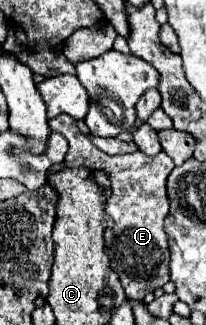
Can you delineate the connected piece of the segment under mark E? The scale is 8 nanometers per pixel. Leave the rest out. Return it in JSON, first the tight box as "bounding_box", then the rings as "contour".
{"bounding_box":[49,114,175,300],"contour":[[[67,114],[49,120],[49,126],[51,130],[63,134],[69,142],[69,152],[65,156],[67,168],[105,170],[109,176],[111,196],[105,202],[105,214],[109,214],[113,220],[113,228],[107,228],[103,234],[105,252],[111,260],[111,270],[119,276],[127,298],[143,300],[143,296],[169,282],[169,248],[163,220],[169,212],[165,180],[175,166],[173,160],[163,150],[157,156],[147,156],[141,150],[119,156],[103,154],[97,146],[87,142],[87,138],[79,132],[75,120]]]}

